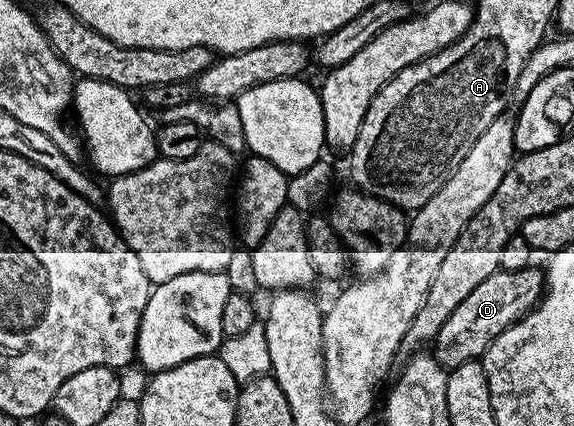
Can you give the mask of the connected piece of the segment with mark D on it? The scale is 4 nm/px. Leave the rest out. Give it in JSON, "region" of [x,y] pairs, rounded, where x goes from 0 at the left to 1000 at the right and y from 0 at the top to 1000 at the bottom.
{"region":[[[918,629],[915,634],[876,634],[869,631],[843,667],[836,667],[774,751],[774,770],[756,791],[753,829],[758,845],[770,857],[770,866],[782,873],[801,864],[801,854],[838,843],[840,833],[878,779],[894,761],[909,749],[911,737],[923,735],[939,709],[944,707],[951,678],[951,648],[943,631]]]}

